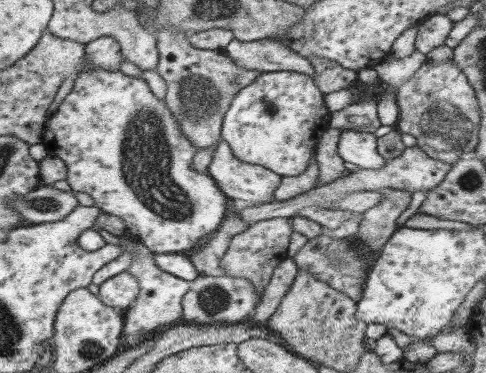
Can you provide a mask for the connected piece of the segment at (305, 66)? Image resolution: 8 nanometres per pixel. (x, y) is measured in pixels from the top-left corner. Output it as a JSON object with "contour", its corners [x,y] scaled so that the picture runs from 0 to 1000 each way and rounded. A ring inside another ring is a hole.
{"contour":[[[477,102],[455,137],[465,142],[481,174],[523,190],[607,190],[619,198],[646,198],[646,180],[632,155],[615,150],[584,123],[576,107],[543,102],[496,113]]]}

